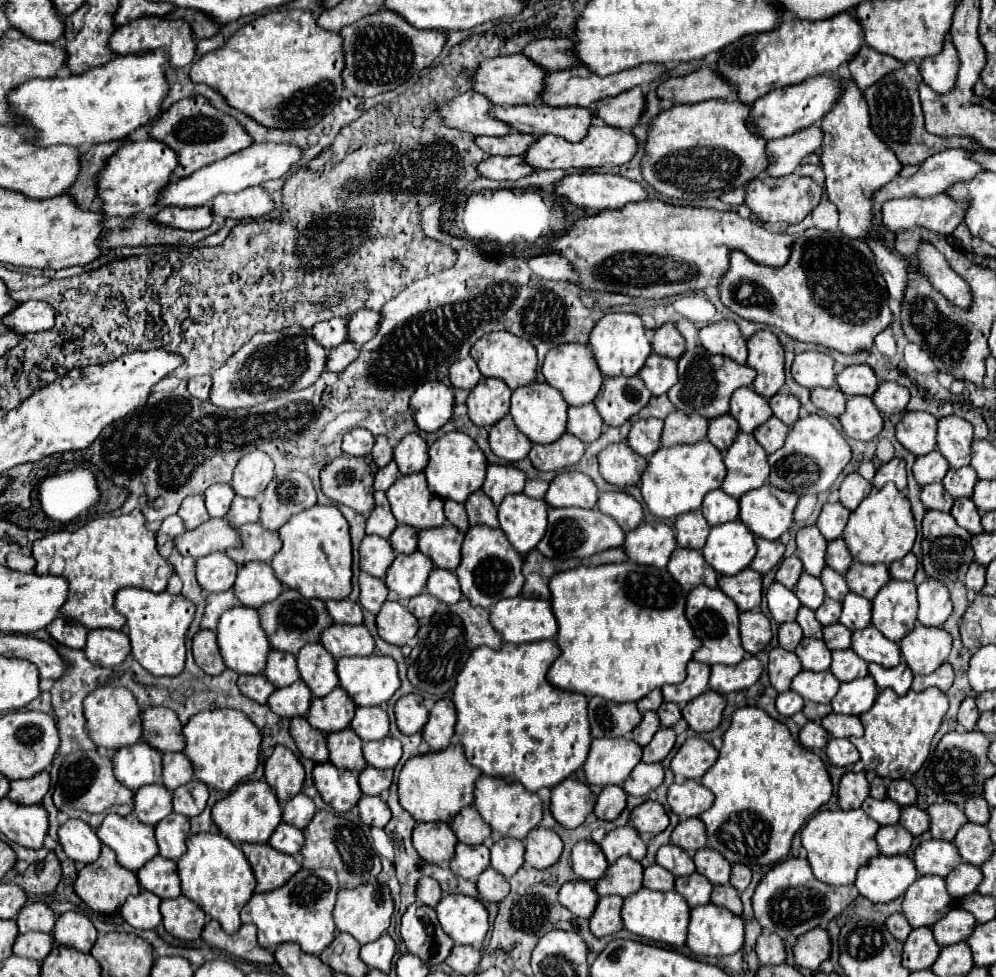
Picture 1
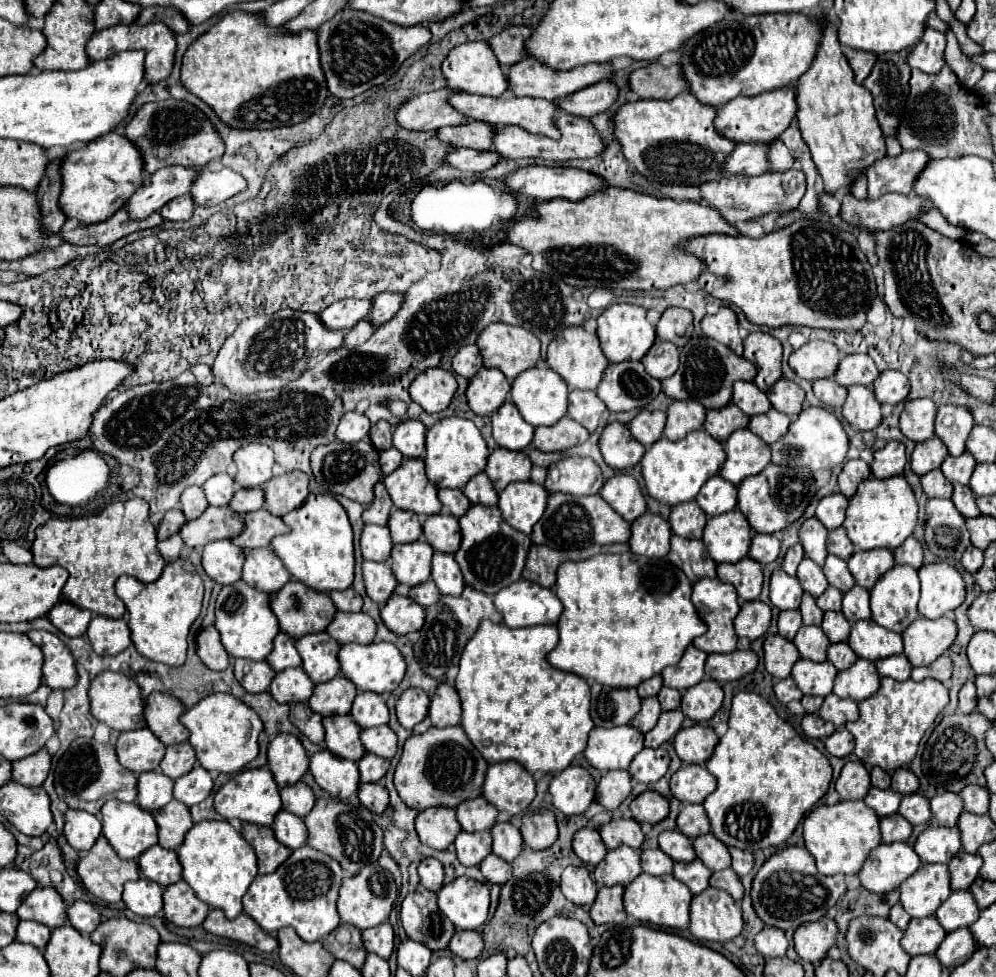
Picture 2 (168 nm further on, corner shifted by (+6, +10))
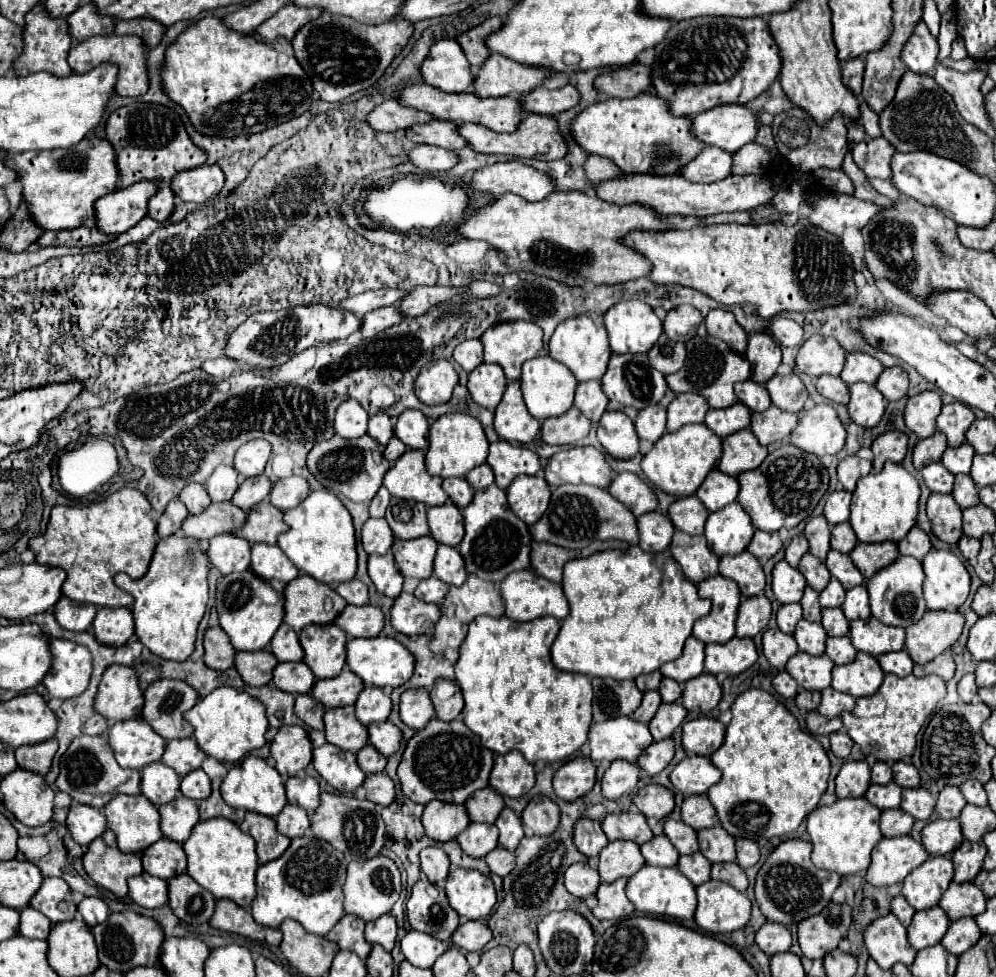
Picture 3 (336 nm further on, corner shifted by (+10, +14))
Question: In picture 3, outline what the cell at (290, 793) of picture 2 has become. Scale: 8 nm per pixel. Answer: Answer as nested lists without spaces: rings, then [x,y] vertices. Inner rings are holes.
[[[307,774],[291,776],[285,782],[285,790],[287,790],[287,800],[291,804],[297,804],[309,812],[313,812],[319,806],[319,784],[315,778]]]

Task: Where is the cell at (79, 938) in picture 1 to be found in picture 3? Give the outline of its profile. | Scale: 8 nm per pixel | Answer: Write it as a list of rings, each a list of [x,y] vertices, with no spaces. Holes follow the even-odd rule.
[[[83,898],[81,902],[79,902],[79,906],[77,906],[77,910],[79,910],[79,914],[83,916],[83,920],[93,928],[93,926],[97,926],[97,924],[101,924],[101,922],[105,922],[107,920],[107,916],[109,916],[109,906],[105,904],[105,900],[101,900],[101,898]]]

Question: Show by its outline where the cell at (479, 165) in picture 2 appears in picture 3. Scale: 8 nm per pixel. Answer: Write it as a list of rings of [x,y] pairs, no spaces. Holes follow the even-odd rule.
[[[429,144],[413,146],[407,156],[423,172],[447,172],[457,164],[455,152],[447,152],[445,148],[433,148]]]

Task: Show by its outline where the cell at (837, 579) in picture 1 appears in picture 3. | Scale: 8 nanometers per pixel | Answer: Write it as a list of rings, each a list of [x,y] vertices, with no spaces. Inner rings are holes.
[[[831,550],[827,556],[827,568],[829,572],[843,584],[845,590],[851,590],[859,584],[865,582],[863,574],[855,568],[855,564],[851,564],[851,556],[843,554],[839,550]]]

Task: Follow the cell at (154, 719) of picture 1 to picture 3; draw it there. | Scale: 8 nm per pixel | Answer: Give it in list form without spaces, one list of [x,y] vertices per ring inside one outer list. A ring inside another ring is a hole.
[[[161,678],[145,690],[143,718],[165,740],[191,738],[193,726],[183,718],[183,712],[193,708],[199,694],[183,680]]]

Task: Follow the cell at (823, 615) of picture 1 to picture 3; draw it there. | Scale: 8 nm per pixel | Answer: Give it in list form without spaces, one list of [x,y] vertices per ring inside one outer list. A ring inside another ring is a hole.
[[[831,578],[829,586],[821,592],[821,606],[841,606],[845,600],[845,588],[839,584],[839,580]]]

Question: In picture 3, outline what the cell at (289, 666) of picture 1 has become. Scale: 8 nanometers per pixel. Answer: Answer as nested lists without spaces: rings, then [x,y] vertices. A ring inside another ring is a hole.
[[[281,624],[279,632],[275,634],[275,640],[271,640],[271,652],[275,654],[275,658],[279,662],[299,662],[299,660],[303,660],[303,648],[299,644],[299,636],[287,624]]]

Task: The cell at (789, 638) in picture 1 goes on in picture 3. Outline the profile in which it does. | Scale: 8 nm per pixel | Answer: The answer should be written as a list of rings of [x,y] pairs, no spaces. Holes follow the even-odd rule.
[[[785,604],[785,606],[781,606],[779,612],[777,612],[779,630],[785,632],[785,634],[793,634],[797,622],[803,618],[801,612],[803,612],[801,604]]]

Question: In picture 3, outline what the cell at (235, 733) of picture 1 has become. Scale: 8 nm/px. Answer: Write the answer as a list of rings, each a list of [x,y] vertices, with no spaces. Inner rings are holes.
[[[221,686],[213,690],[183,716],[187,722],[193,724],[193,736],[197,744],[203,748],[203,752],[221,762],[239,762],[249,752],[259,750],[267,742],[265,732],[269,728],[269,720],[265,716],[265,706],[247,692],[235,690],[231,686]]]

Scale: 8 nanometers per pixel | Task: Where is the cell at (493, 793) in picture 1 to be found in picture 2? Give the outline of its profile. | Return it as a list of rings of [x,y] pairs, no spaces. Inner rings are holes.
[[[515,760],[491,764],[481,796],[499,812],[507,812],[509,816],[523,814],[535,798],[535,780]]]

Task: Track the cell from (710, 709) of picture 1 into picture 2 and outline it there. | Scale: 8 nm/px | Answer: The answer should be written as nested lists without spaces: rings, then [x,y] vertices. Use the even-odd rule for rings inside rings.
[[[701,680],[681,698],[681,712],[695,722],[707,722],[721,708],[723,690],[715,680]]]

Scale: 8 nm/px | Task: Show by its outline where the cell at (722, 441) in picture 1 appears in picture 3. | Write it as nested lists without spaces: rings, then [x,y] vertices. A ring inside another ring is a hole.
[[[737,402],[731,408],[723,408],[723,410],[709,410],[705,416],[705,424],[721,438],[735,434],[739,430],[745,430],[751,426],[751,410]]]

